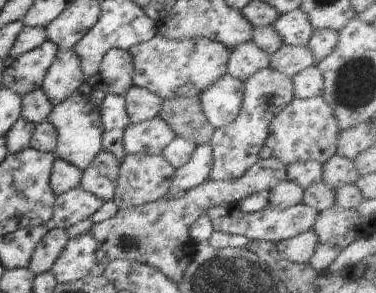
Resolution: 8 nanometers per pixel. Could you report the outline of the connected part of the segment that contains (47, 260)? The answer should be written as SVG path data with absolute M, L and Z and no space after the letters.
M61 228L47 231L46 235L36 245L28 269L36 276L51 272L54 263L62 254L62 251L64 251L68 241L69 238L66 231Z

